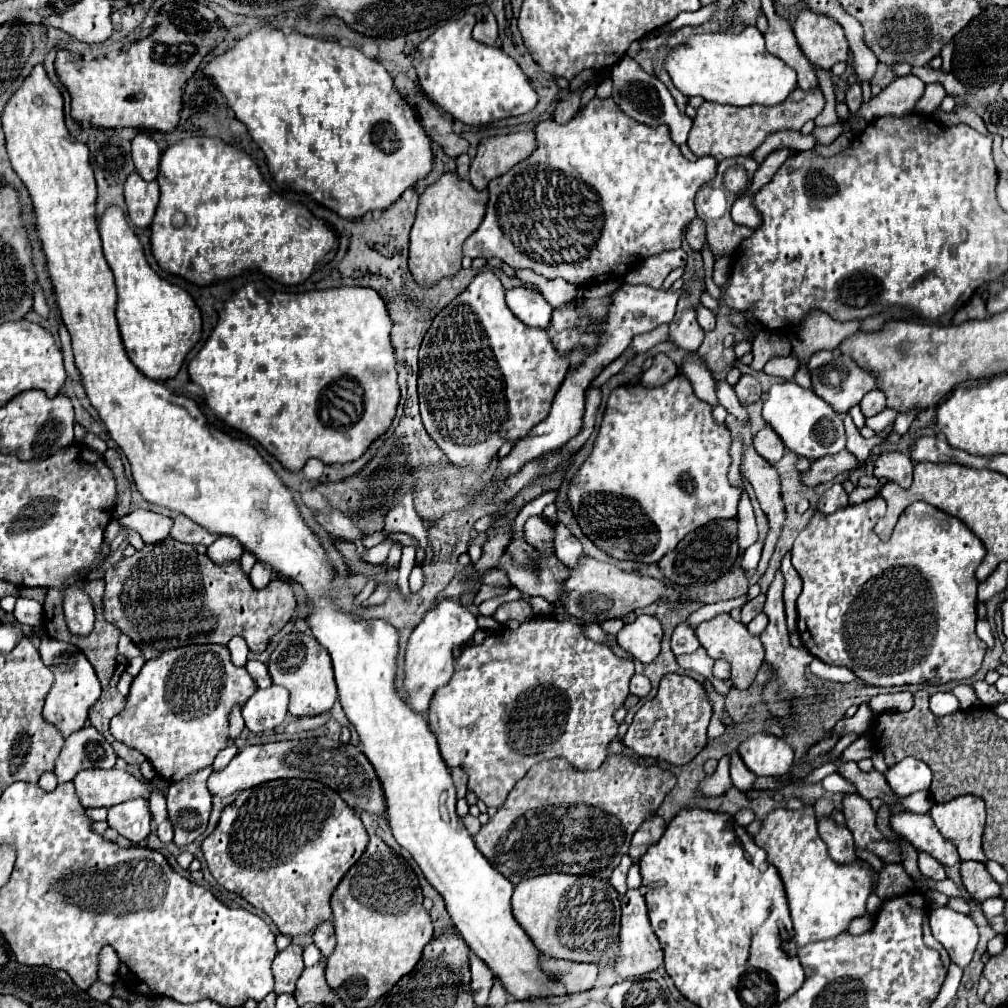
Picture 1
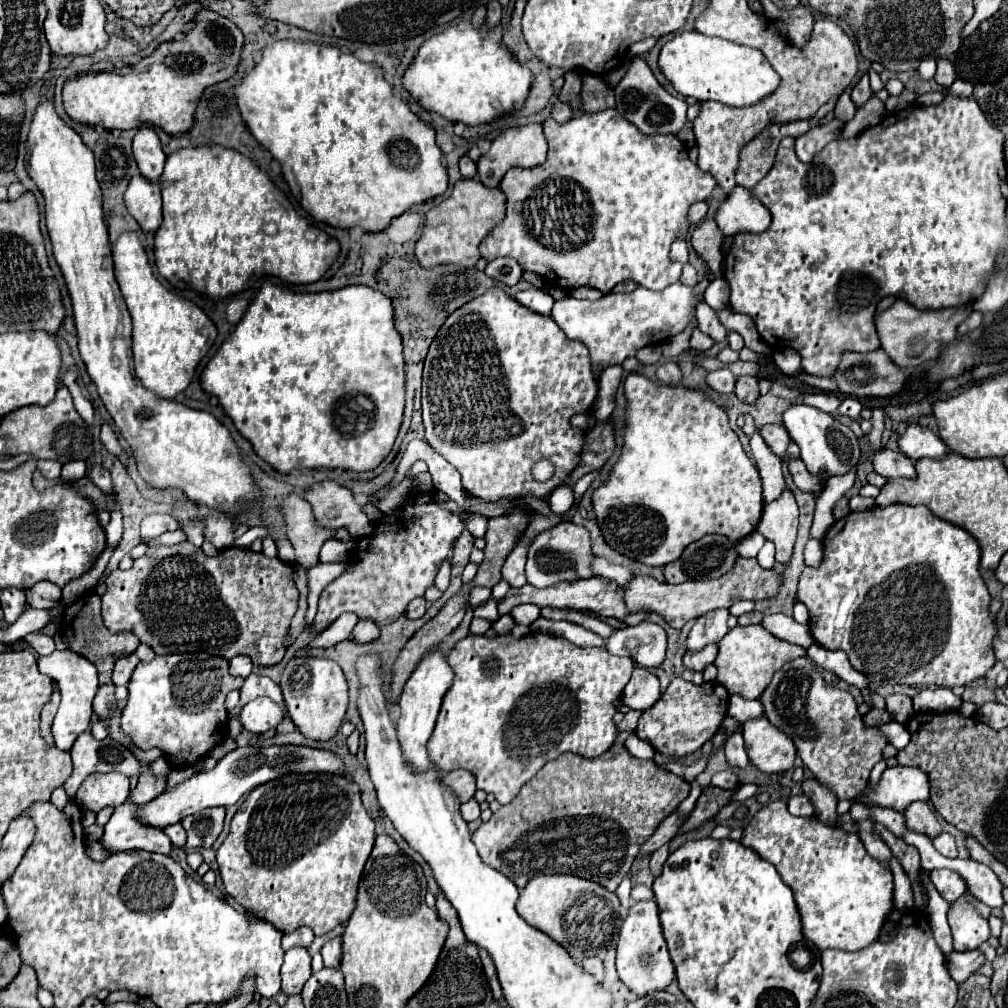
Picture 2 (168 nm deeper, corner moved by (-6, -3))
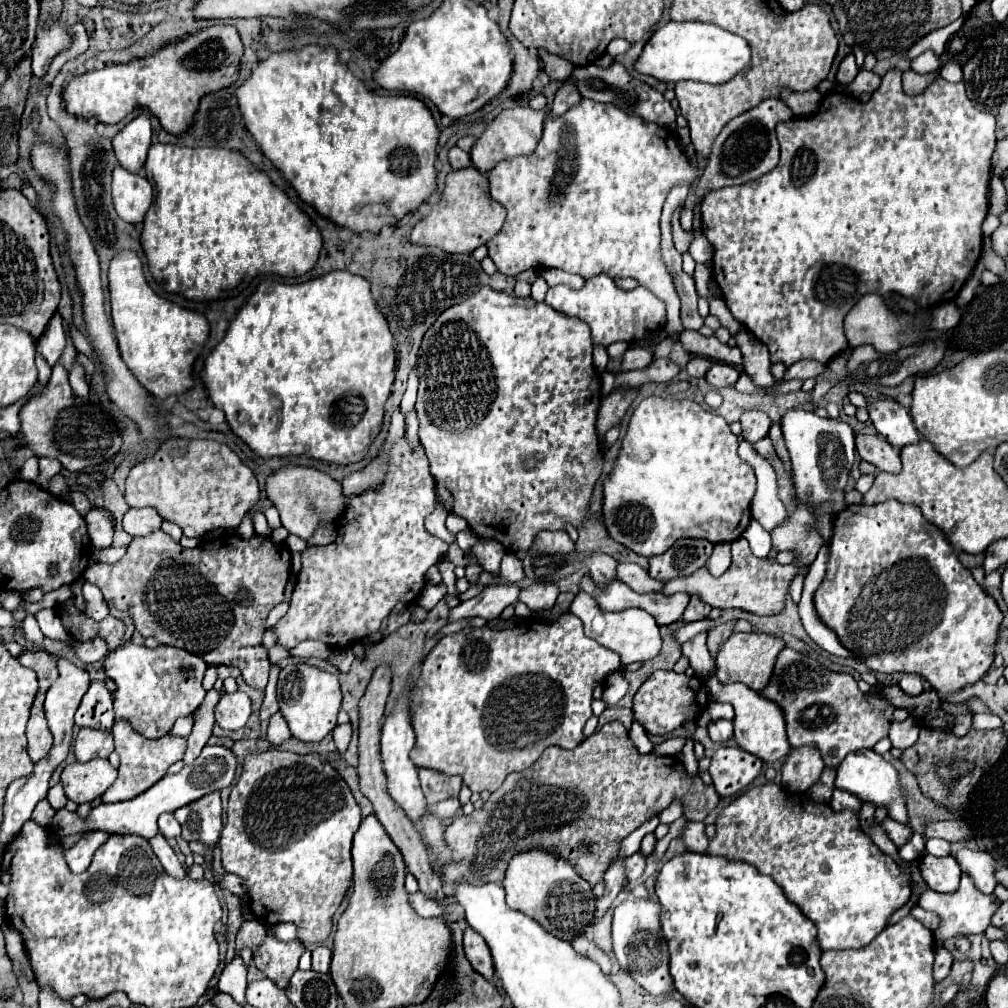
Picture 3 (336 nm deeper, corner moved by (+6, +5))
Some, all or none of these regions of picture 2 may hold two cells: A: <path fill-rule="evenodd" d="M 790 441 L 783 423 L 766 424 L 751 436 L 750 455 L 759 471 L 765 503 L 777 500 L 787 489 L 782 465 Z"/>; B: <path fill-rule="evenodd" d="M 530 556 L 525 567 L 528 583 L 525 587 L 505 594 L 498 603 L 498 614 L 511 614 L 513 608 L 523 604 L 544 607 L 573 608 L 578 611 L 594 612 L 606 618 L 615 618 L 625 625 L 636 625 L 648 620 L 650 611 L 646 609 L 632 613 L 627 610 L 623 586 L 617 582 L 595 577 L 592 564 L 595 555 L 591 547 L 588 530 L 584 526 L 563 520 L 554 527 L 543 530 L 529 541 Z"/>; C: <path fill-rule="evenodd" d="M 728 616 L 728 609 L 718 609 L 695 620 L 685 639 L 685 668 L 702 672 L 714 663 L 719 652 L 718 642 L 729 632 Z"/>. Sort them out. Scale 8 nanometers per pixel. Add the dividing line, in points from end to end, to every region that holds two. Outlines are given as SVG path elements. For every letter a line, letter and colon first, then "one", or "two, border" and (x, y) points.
A: two, border (757, 430), (767, 447), (783, 460)
B: two, border (594, 577), (580, 578), (573, 582), (561, 581), (542, 588), (531, 584), (527, 585)
C: two, border (717, 643), (710, 642), (697, 650), (687, 651)

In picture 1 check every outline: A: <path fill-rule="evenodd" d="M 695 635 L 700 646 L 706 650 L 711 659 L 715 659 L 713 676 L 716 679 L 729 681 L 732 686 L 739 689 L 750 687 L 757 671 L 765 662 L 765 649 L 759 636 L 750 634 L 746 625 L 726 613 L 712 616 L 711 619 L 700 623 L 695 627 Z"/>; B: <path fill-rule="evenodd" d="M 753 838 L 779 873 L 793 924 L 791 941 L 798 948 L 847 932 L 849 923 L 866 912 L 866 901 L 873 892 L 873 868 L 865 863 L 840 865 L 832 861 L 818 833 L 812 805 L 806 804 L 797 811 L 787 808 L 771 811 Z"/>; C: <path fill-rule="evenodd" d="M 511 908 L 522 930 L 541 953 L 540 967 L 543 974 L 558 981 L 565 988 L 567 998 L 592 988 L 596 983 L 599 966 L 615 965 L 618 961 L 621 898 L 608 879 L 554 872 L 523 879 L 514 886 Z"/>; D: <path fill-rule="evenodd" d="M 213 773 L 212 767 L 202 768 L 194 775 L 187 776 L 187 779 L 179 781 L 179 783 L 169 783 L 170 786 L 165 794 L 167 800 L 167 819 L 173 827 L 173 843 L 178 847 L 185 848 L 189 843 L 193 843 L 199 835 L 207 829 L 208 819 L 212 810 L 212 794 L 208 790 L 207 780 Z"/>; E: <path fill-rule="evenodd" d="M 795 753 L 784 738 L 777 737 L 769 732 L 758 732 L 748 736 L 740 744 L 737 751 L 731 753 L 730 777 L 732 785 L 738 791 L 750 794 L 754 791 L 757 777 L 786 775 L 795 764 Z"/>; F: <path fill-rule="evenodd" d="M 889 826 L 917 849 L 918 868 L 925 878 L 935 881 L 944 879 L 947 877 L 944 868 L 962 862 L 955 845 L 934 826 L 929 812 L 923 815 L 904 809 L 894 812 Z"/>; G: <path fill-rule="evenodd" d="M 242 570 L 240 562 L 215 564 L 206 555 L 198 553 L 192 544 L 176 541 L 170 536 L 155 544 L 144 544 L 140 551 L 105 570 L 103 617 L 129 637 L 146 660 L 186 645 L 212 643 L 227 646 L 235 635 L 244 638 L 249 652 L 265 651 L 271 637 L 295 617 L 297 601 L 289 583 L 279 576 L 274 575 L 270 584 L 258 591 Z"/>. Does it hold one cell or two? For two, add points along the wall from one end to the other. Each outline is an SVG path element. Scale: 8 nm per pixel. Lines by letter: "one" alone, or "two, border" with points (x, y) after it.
A: two, border (715, 660), (721, 658), (730, 665), (729, 680)
B: one
C: two, border (542, 957), (588, 962), (597, 967)
D: one
E: two, border (736, 752), (744, 764), (757, 776)
F: two, border (917, 851), (922, 850), (929, 853), (945, 867)
G: one

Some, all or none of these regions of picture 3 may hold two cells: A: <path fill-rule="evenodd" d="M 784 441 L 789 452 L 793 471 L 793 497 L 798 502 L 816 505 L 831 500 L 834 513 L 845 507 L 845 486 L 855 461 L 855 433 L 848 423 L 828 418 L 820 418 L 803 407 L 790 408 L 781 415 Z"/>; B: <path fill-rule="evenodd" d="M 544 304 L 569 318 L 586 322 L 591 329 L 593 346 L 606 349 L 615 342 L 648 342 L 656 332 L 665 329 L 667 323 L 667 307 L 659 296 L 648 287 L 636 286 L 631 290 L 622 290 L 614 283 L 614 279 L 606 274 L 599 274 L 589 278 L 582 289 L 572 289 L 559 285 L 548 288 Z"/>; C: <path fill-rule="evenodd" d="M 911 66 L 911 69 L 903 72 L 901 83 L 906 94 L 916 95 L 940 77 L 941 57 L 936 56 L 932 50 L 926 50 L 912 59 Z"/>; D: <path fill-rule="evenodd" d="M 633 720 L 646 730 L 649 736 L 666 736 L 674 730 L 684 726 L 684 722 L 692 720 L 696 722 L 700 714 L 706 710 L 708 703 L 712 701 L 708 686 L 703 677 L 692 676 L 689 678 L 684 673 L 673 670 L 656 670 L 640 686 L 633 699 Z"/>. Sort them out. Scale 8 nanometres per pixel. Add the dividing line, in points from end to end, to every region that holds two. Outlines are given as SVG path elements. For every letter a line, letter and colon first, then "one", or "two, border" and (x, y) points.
A: one
B: one
C: two, border (910, 69), (920, 73), (934, 69), (938, 70)
D: one

